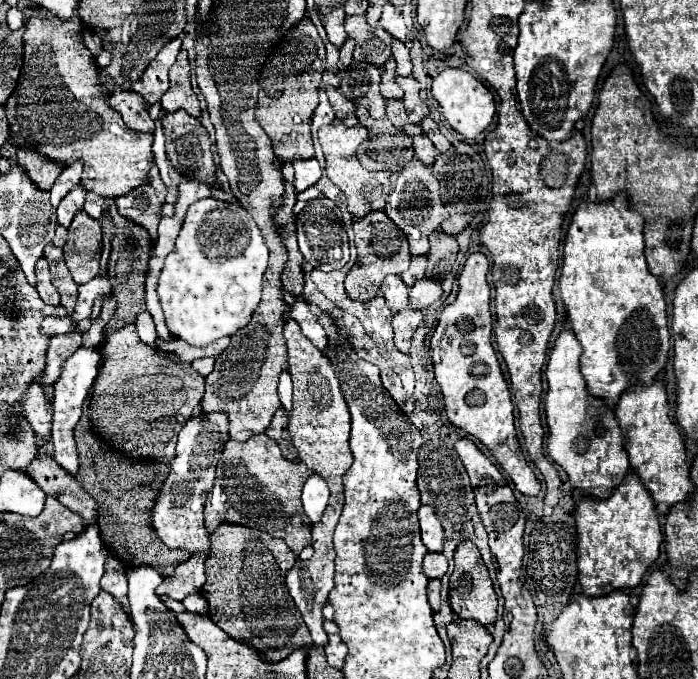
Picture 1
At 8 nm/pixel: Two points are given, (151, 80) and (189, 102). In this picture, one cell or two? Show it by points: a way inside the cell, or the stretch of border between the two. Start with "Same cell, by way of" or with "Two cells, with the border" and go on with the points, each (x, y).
Two cells, with the border (160, 103), (163, 94), (167, 92), (170, 86), (169, 70), (175, 64), (177, 56), (182, 49)

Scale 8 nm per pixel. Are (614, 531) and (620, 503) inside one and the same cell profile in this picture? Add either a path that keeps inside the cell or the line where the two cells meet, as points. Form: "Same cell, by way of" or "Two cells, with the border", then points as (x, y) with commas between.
Same cell, by way of (616, 518)

